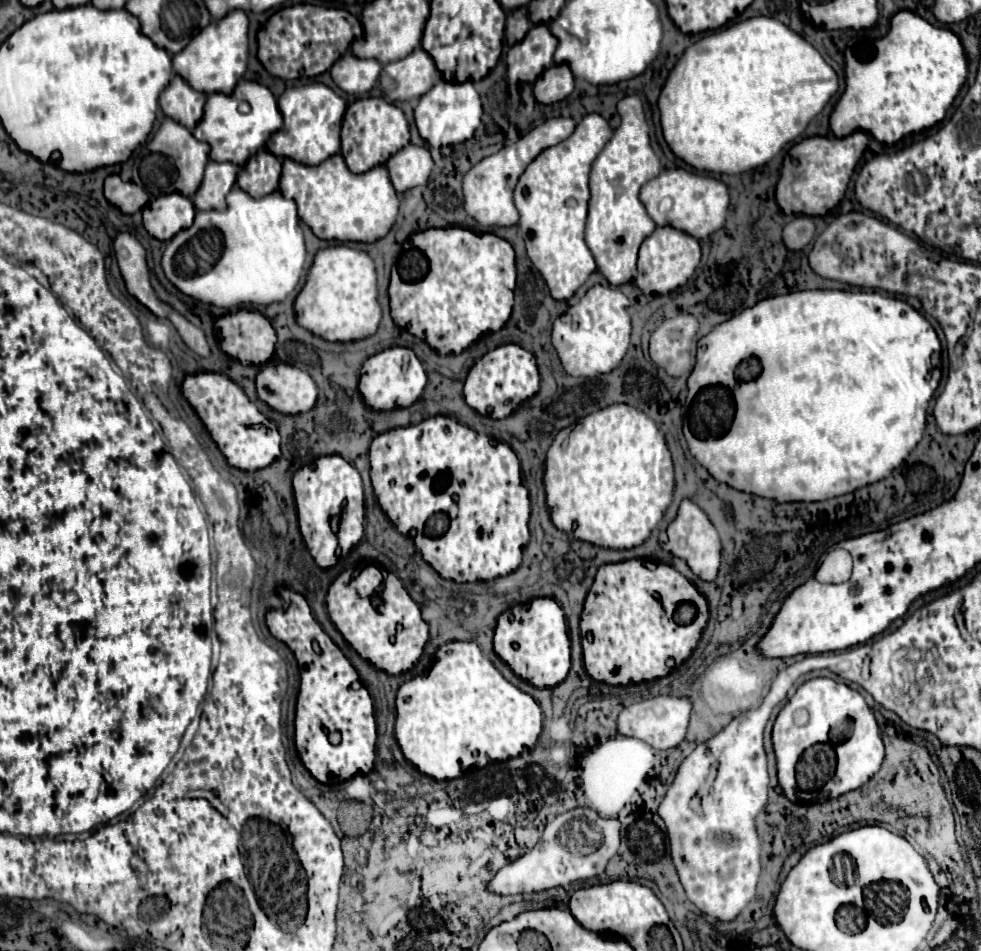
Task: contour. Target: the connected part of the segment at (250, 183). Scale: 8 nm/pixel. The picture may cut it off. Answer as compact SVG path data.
M258 150L240 170L238 186L252 198L262 198L278 190L282 162L268 150Z

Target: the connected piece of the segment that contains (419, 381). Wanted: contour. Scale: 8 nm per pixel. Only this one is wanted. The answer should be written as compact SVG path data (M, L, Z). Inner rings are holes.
M396 346L396 348L382 350L382 352L370 356L362 366L360 394L366 402L366 406L376 412L412 406L420 398L424 386L426 386L426 372L410 348Z

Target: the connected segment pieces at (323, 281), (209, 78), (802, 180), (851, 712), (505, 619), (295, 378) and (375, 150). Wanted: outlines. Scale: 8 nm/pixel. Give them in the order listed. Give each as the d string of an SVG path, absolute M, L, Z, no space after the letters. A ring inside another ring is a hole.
M330 246L318 250L306 284L294 302L296 322L328 342L354 342L372 336L378 330L382 310L376 298L376 270L372 258L348 246Z
M232 10L226 18L208 24L208 28L194 36L190 44L172 58L172 64L176 74L198 92L232 94L232 88L236 88L248 68L248 16L244 10Z
M854 132L846 138L806 138L790 148L784 158L782 176L776 186L776 202L784 214L806 214L806 216L826 216L844 196L850 176L862 158L868 144L864 132Z
M814 678L804 682L796 694L788 700L788 704L780 710L774 728L772 728L772 746L776 754L776 772L778 782L784 790L784 796L790 802L824 802L838 798L846 792L852 792L866 784L882 766L884 760L884 744L880 736L880 728L876 724L876 718L864 698L848 688L842 682L834 682L830 678ZM816 742L834 742L836 756L838 756L838 768L834 778L824 784L824 788L816 794L800 792L794 778L794 766L804 752L804 748L814 746Z
M534 598L530 604L516 604L502 612L496 624L494 652L536 688L554 688L570 670L570 638L562 608L554 598Z
M268 364L256 376L262 402L282 414L302 414L316 404L318 388L308 372L290 364Z
M362 98L348 106L342 124L342 156L354 174L362 174L386 160L400 148L410 144L410 130L404 112L382 98Z

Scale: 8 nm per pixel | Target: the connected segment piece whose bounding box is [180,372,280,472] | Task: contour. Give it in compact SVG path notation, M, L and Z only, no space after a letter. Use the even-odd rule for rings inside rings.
M198 372L184 378L180 392L208 428L212 440L226 456L230 466L252 472L272 464L280 456L280 434L276 426L266 420L266 416L246 398L242 388L228 376L216 372Z

